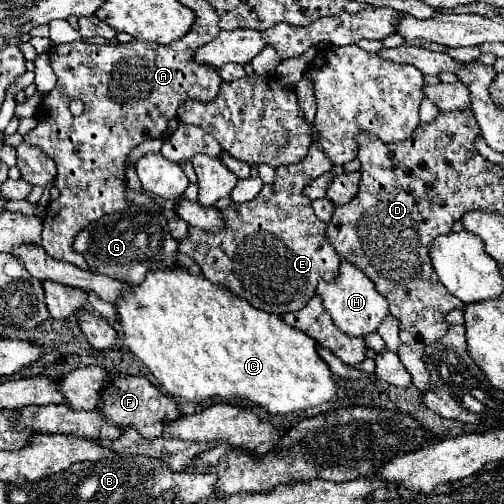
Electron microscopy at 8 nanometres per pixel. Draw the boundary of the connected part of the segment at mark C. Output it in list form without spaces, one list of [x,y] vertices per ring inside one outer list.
[[[183,266],[149,272],[143,284],[131,286],[131,292],[127,290],[119,296],[115,308],[125,348],[151,370],[171,396],[189,402],[203,402],[213,396],[221,396],[223,400],[243,398],[263,406],[269,414],[289,414],[337,398],[331,370],[317,356],[311,336],[285,324],[279,316],[253,308],[225,286],[211,284],[205,276],[191,274]]]

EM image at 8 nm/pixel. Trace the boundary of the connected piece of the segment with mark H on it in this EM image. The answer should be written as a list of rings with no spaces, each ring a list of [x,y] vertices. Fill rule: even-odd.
[[[341,258],[339,274],[331,282],[325,282],[325,280],[319,282],[317,294],[323,298],[323,306],[329,310],[335,326],[349,336],[365,336],[375,332],[379,322],[389,314],[389,308],[387,308],[389,304],[377,292],[375,284],[355,264],[351,264],[345,258]]]

